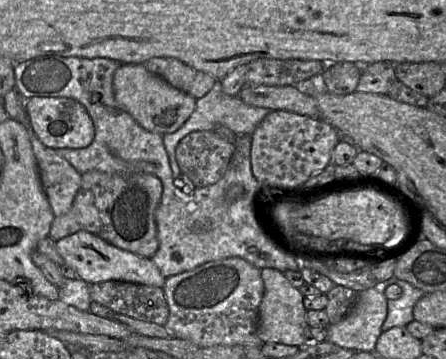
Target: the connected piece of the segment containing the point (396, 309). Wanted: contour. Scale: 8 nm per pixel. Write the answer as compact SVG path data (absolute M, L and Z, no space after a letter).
M395 276L391 277L378 286L382 290L391 284L398 285L402 289L399 299L387 301L387 316L382 326L382 331L386 331L396 326L406 326L414 320L413 309L418 300L424 295L423 291L416 288L407 281L400 280Z

